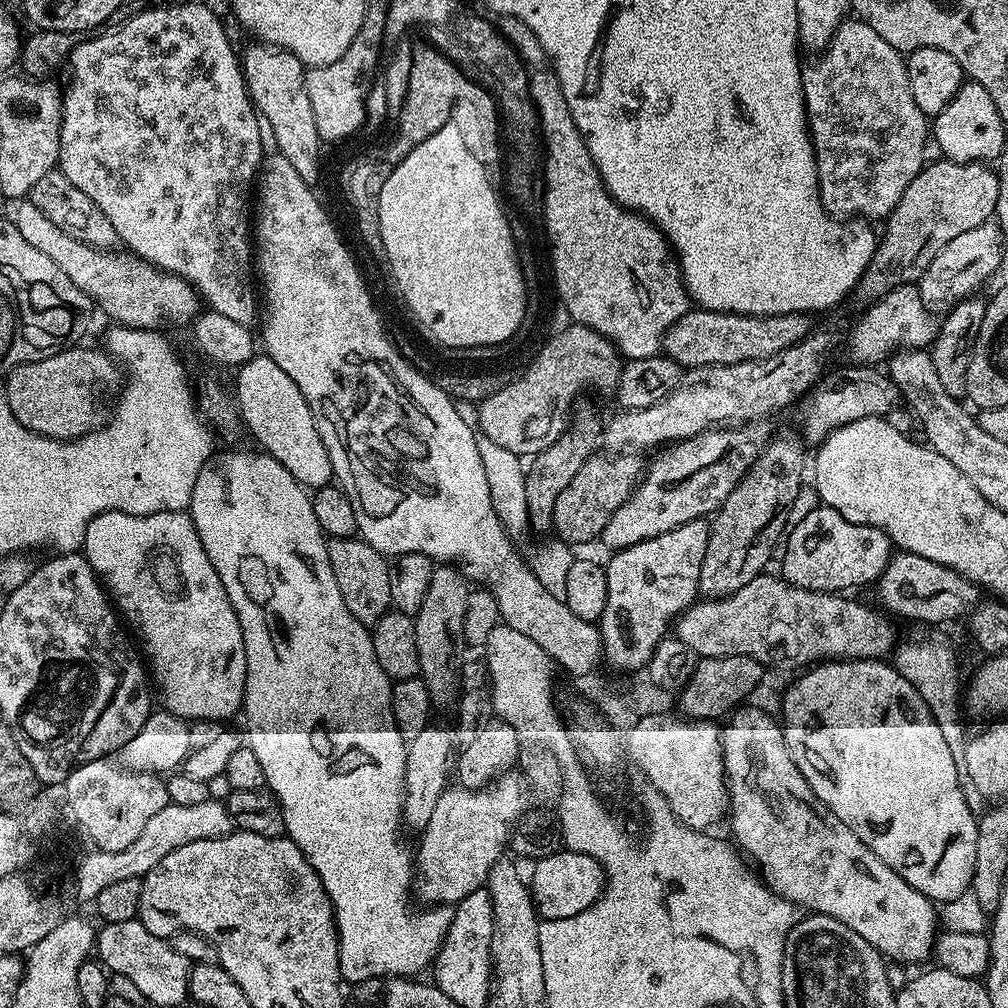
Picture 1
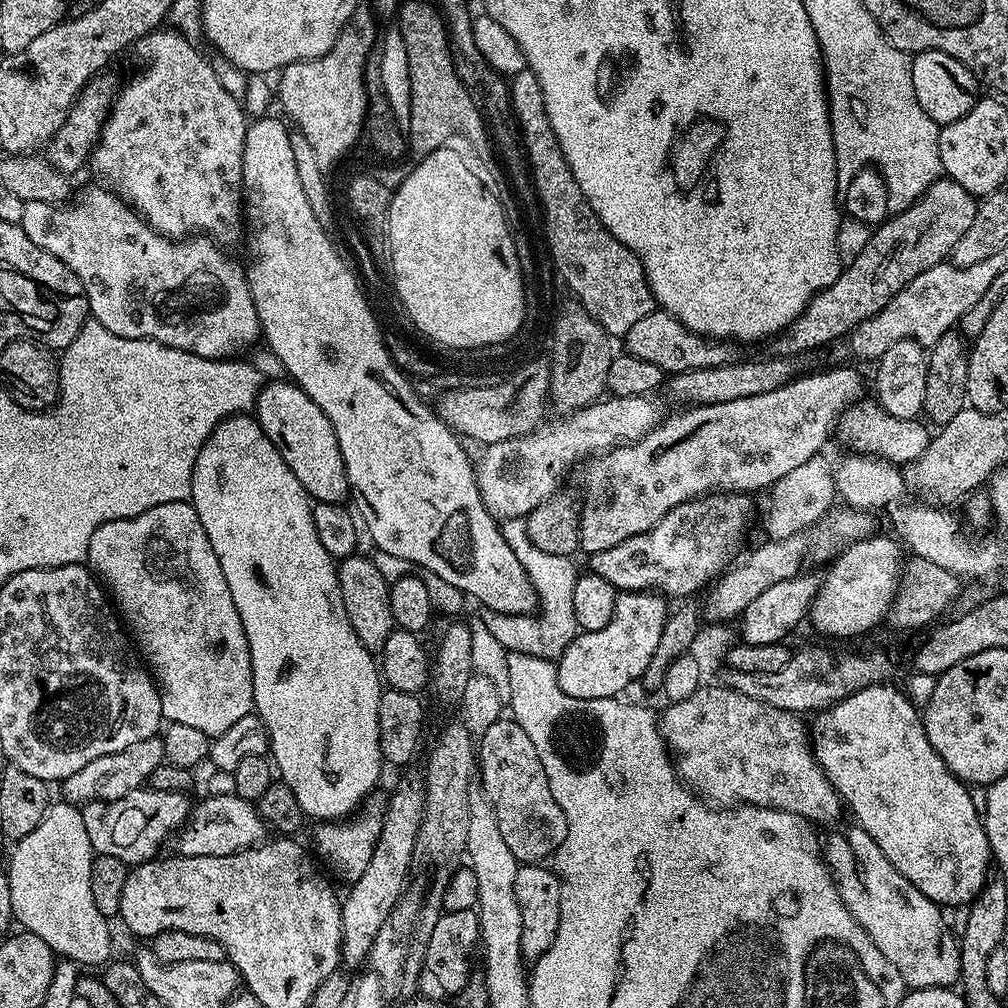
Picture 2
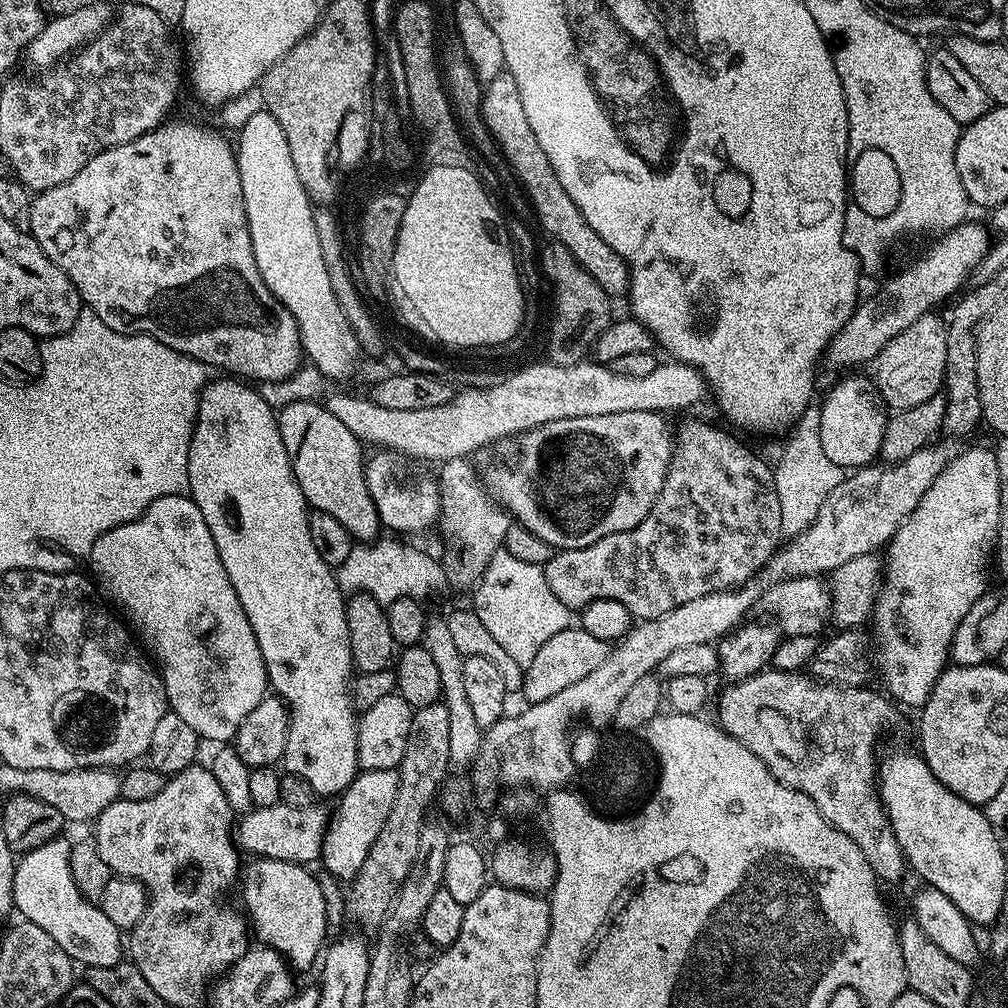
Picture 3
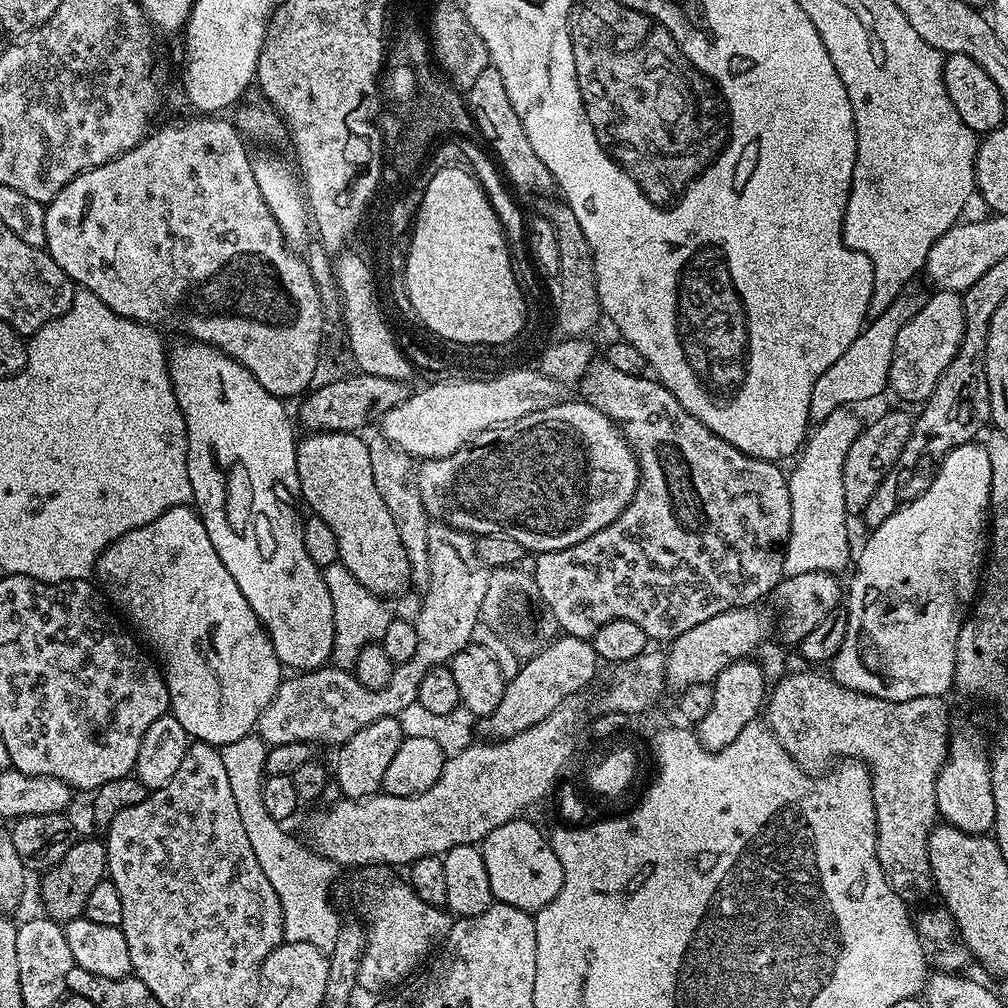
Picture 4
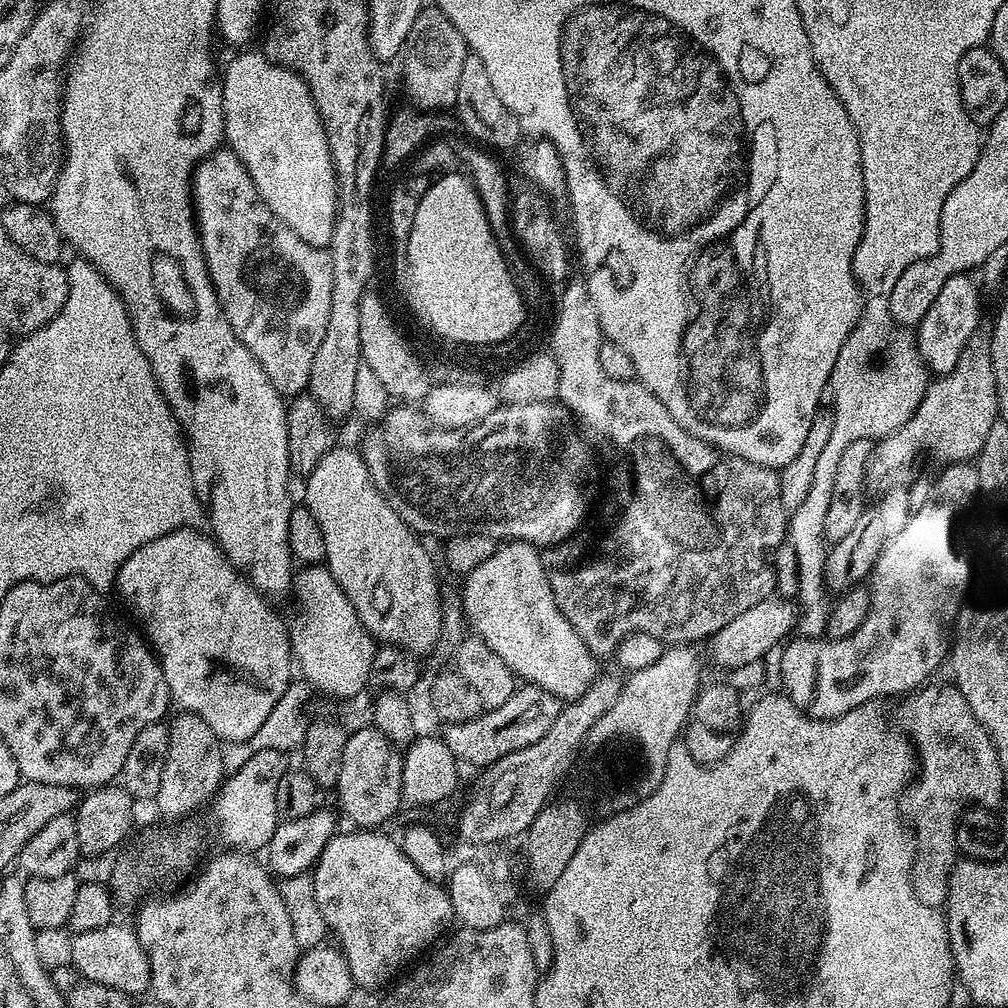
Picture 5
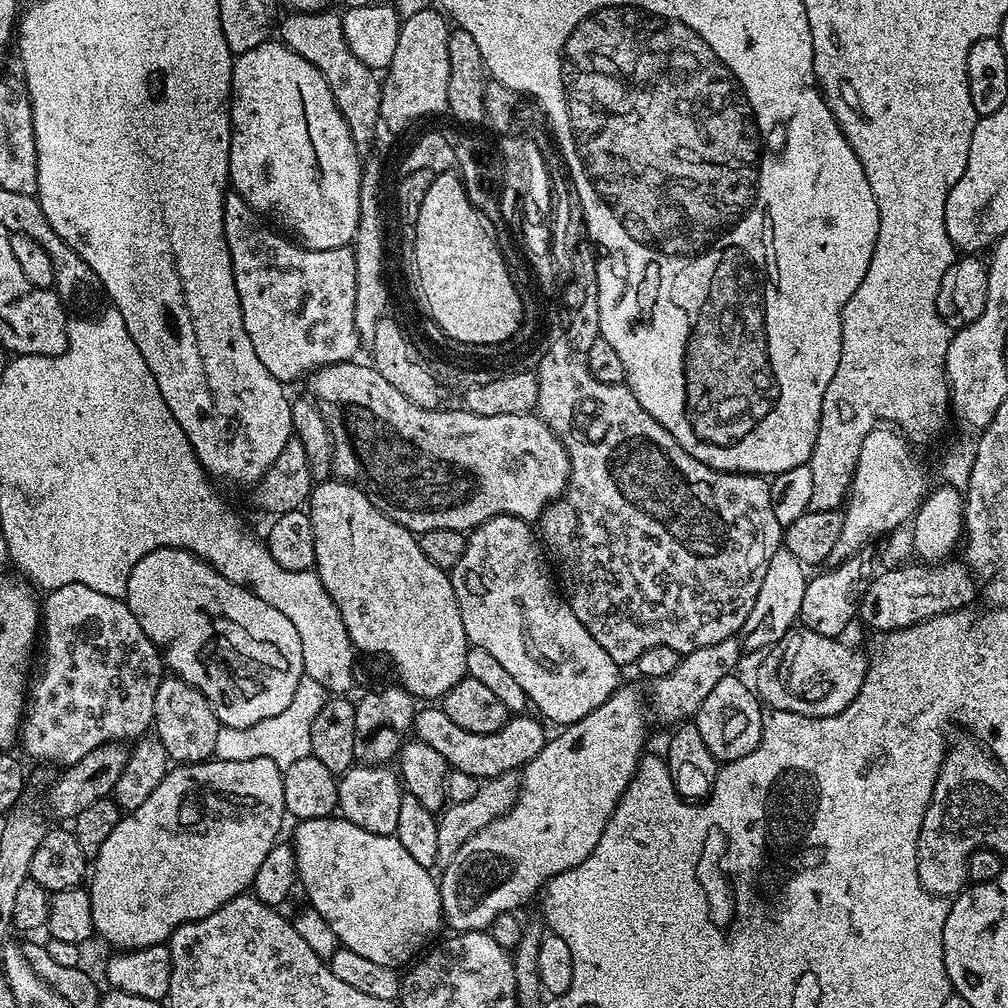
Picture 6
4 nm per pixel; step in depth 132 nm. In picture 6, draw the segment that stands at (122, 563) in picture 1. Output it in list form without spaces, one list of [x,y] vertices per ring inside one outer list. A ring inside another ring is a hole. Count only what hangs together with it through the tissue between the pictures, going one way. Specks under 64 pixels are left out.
[[[184,548],[147,552],[128,575],[126,603],[142,630],[162,650],[167,667],[208,699],[224,728],[249,728],[254,722],[262,722],[262,718],[282,714],[290,706],[294,690],[298,690],[298,682],[304,675],[302,642],[298,630],[294,630],[294,622],[282,610],[274,610],[274,606],[262,602],[249,588],[222,578],[205,560]]]

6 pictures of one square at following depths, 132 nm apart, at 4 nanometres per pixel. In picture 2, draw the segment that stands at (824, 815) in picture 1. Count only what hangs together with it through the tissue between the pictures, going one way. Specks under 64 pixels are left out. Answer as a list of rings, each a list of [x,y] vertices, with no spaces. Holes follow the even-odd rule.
[[[851,826],[845,832],[836,832],[822,848],[822,856],[826,861],[836,889],[840,891],[842,902],[850,910],[850,914],[863,928],[864,933],[872,939],[872,946],[880,951],[880,955],[888,959],[898,974],[902,974],[905,985],[914,988],[952,988],[960,980],[960,945],[957,937],[948,933],[944,925],[941,905],[935,904],[922,890],[915,888],[899,870],[878,850],[874,838],[866,834],[863,828]]]

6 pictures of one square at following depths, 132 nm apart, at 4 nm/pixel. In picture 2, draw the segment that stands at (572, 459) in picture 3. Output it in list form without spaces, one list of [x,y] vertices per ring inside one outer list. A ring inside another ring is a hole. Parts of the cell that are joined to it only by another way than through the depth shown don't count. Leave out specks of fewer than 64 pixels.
[[[832,368],[829,372],[816,372],[813,376],[800,376],[789,379],[787,384],[778,386],[766,394],[754,394],[750,398],[734,398],[734,402],[718,402],[717,404],[701,404],[689,407],[688,412],[680,412],[677,416],[669,415],[663,422],[657,424],[654,430],[650,430],[641,440],[635,440],[632,444],[617,446],[601,452],[587,461],[588,473],[584,476],[584,500],[580,504],[580,547],[585,553],[591,554],[610,550],[610,546],[618,546],[618,542],[626,542],[626,538],[634,538],[634,534],[642,534],[650,530],[674,506],[678,506],[687,500],[694,500],[698,496],[706,496],[714,492],[743,492],[756,494],[759,488],[771,489],[778,482],[778,478],[786,478],[790,470],[802,466],[802,462],[810,462],[810,458],[821,455],[824,443],[828,435],[832,436],[834,429],[841,417],[841,413],[847,411],[852,404],[861,399],[860,391],[864,388],[864,380],[852,368]]]

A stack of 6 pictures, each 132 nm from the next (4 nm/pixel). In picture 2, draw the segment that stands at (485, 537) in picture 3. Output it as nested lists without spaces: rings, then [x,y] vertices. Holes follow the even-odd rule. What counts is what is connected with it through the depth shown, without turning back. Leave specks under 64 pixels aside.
[[[655,395],[613,396],[601,399],[579,411],[556,418],[553,424],[541,423],[530,434],[510,438],[506,442],[494,442],[483,449],[480,461],[475,461],[476,485],[486,510],[503,522],[527,518],[530,510],[545,504],[561,487],[560,479],[576,463],[608,449],[641,440],[665,419]]]

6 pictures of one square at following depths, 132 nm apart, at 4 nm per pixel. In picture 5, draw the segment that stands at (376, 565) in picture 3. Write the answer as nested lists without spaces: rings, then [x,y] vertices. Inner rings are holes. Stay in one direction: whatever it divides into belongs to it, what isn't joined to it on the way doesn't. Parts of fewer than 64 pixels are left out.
[[[304,566],[295,573],[294,593],[300,607],[300,628],[292,628],[290,639],[298,672],[314,687],[328,696],[348,700],[356,696],[372,674],[372,659],[378,644],[362,626],[350,598],[342,594],[342,586],[334,582],[327,566]]]

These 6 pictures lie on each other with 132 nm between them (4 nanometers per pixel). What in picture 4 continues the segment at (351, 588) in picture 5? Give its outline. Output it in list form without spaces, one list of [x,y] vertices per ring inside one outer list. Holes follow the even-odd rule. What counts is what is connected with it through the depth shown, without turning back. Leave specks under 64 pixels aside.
[[[314,432],[305,437],[296,446],[302,500],[312,507],[311,515],[322,518],[322,522],[326,522],[326,526],[334,530],[334,538],[338,538],[339,563],[344,564],[346,570],[350,570],[350,574],[354,574],[354,578],[358,578],[358,582],[366,586],[366,590],[381,598],[393,598],[404,587],[409,587],[412,571],[406,546],[402,546],[402,538],[398,538],[398,526],[394,526],[394,518],[390,518],[390,510],[386,510],[386,502],[382,502],[378,486],[374,486],[368,440],[355,432]]]

